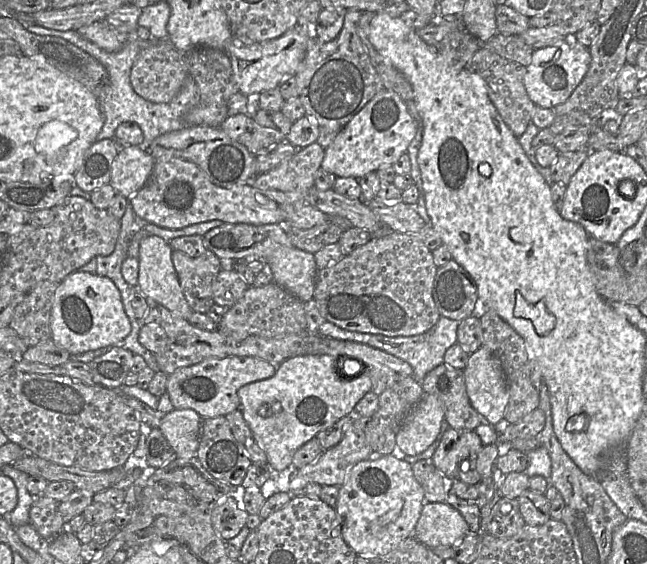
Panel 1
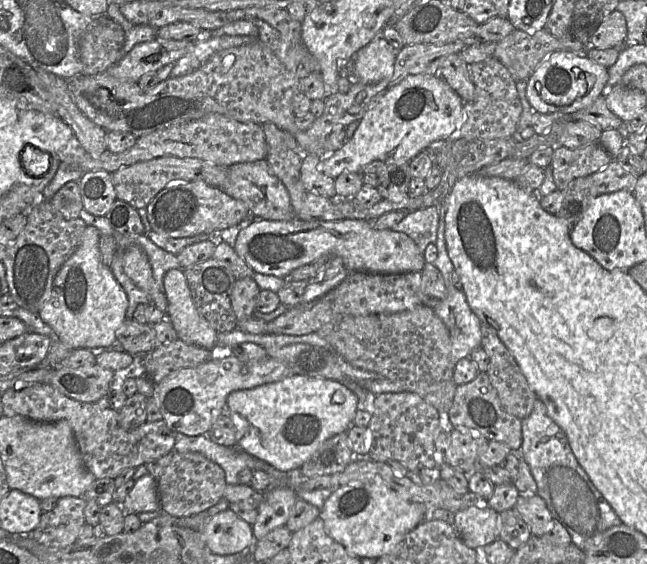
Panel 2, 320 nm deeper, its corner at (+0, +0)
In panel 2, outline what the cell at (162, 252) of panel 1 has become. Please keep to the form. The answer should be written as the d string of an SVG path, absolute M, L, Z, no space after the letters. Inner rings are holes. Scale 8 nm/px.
M171 269L165 274L164 293L168 302L166 318L173 325L178 339L211 350L217 343L218 332L198 312L184 269Z

